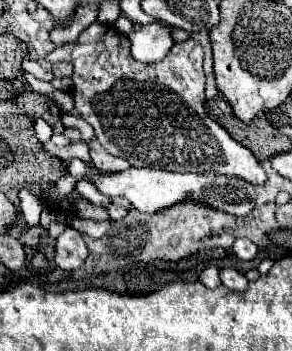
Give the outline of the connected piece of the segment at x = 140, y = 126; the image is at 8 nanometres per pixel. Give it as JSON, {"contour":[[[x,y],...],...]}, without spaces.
{"contour":[[[94,22],[80,32],[74,44],[58,46],[48,56],[48,62],[68,60],[74,66],[72,74],[72,100],[78,114],[94,128],[98,142],[112,154],[120,156],[132,166],[162,168],[162,170],[192,170],[192,172],[218,172],[240,176],[253,185],[262,185],[267,180],[266,172],[255,158],[252,150],[236,142],[218,122],[214,122],[204,110],[204,50],[188,38],[174,44],[162,62],[142,64],[130,54],[130,40],[116,30],[116,26]]]}

